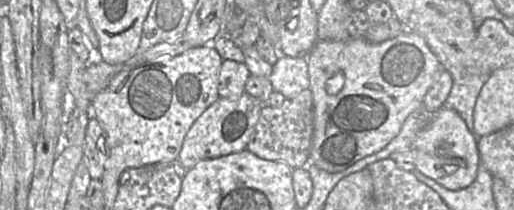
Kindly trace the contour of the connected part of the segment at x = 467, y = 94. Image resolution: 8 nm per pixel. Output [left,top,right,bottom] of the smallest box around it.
[443,75,490,131]

